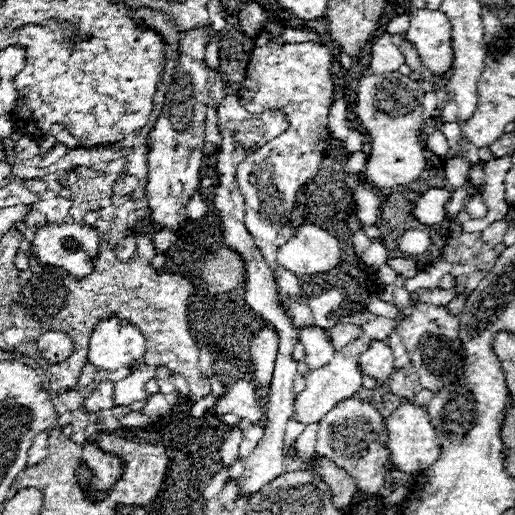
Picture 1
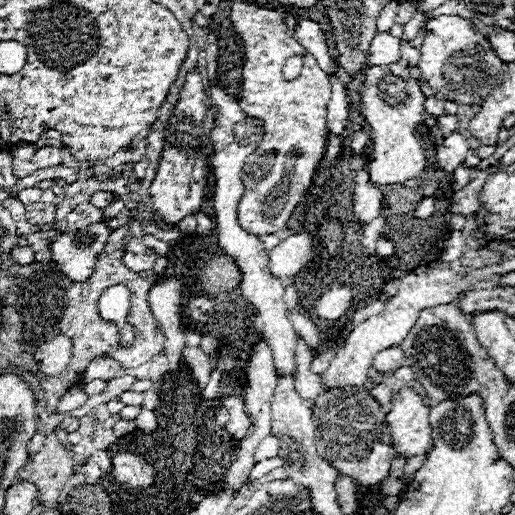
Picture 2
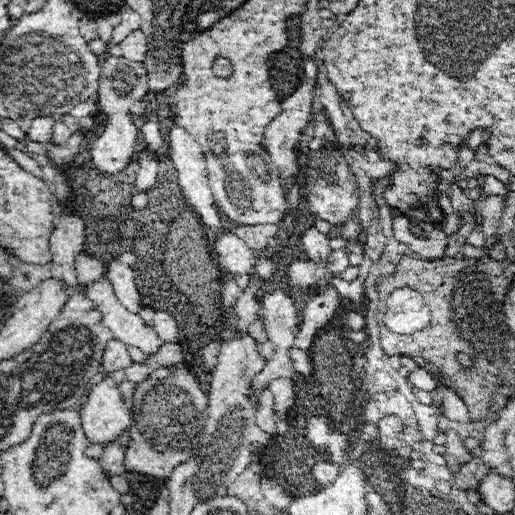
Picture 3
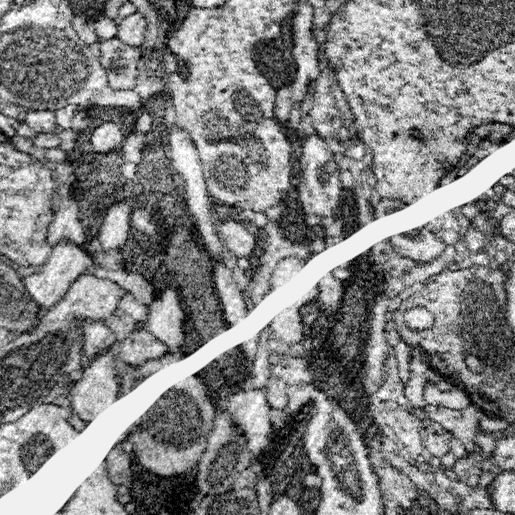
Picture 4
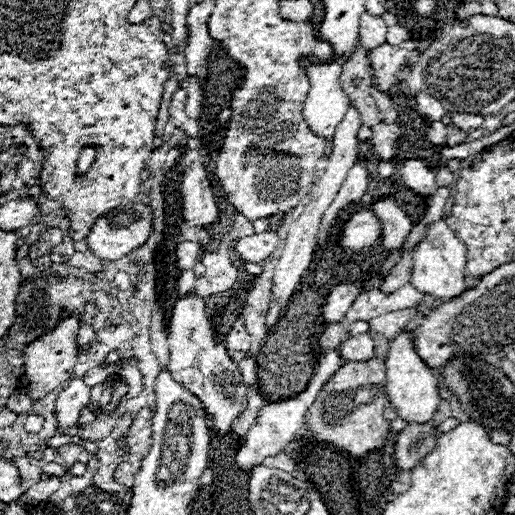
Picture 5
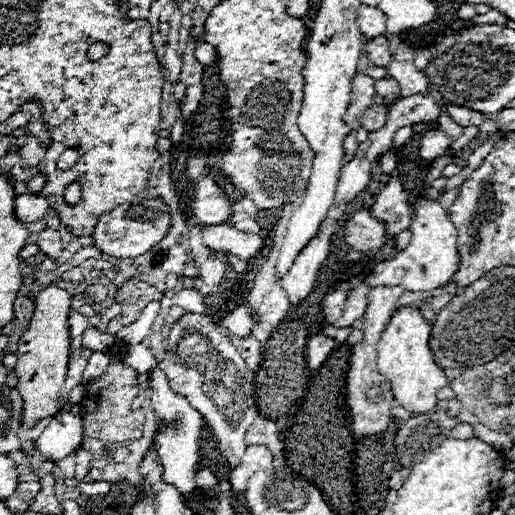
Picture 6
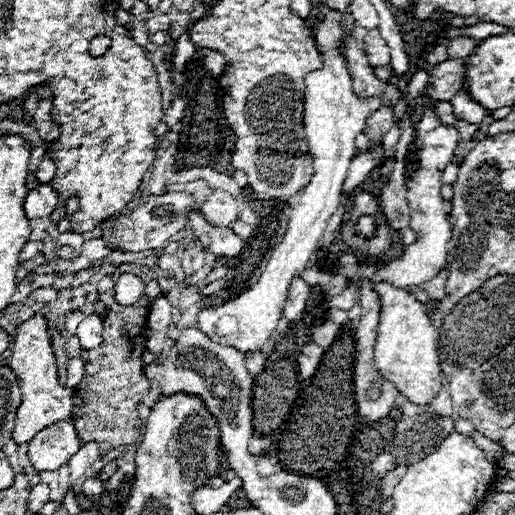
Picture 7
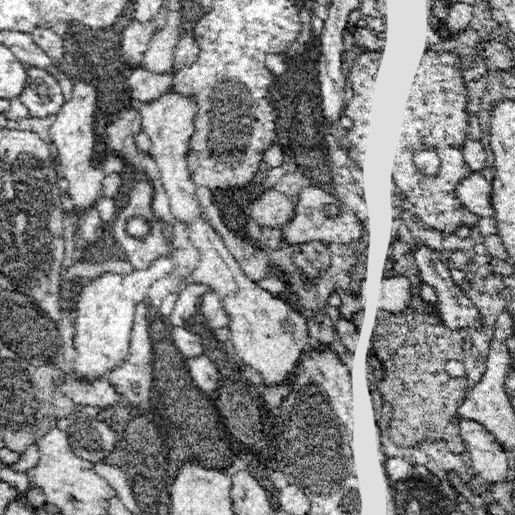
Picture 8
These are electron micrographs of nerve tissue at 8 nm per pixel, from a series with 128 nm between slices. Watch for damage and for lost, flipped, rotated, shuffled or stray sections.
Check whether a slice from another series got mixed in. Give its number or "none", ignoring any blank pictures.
none

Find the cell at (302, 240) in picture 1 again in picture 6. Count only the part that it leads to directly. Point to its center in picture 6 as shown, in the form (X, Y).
(219, 239)

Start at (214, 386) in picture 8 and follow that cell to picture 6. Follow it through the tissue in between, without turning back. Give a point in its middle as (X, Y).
(319, 349)

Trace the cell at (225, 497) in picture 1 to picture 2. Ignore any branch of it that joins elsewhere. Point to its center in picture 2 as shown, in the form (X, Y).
(245, 455)

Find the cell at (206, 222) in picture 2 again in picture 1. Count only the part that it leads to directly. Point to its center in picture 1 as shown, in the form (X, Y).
(197, 209)

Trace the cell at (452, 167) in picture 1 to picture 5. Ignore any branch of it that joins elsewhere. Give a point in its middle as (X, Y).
(433, 111)

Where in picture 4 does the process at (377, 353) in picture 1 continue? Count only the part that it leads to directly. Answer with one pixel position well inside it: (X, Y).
(96, 335)

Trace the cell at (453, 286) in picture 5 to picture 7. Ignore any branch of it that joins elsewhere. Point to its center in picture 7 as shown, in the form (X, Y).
(436, 143)

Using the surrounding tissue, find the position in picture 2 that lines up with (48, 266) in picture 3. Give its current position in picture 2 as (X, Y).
(466, 266)

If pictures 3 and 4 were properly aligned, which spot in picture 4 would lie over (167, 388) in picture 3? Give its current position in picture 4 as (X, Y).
(172, 395)

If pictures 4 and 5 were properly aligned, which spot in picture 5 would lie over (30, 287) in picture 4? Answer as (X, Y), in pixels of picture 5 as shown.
(479, 294)

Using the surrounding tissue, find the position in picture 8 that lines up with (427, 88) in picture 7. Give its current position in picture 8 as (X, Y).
(82, 88)

